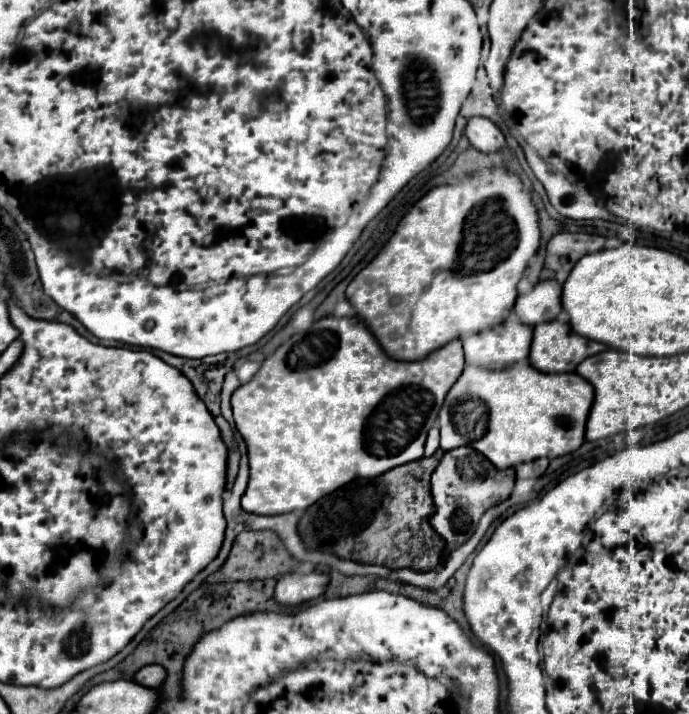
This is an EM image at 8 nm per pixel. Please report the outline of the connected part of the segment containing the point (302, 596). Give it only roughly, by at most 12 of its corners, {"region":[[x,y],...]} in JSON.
{"region":[[288,574],[276,584],[280,606],[324,594],[328,574]]}

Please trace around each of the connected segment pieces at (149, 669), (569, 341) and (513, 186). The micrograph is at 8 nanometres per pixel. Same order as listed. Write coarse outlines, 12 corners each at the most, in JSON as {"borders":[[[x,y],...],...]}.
{"borders":[[[150,664],[136,672],[134,682],[160,688],[166,678],[162,666]],[[568,322],[534,326],[530,364],[574,372],[608,346],[578,336]],[[504,168],[436,186],[346,298],[416,362],[504,322],[538,246]]]}

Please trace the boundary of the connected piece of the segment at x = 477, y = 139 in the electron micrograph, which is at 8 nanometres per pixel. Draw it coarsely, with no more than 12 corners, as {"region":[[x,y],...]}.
{"region":[[470,118],[466,136],[486,154],[506,146],[500,128],[486,118]]}

